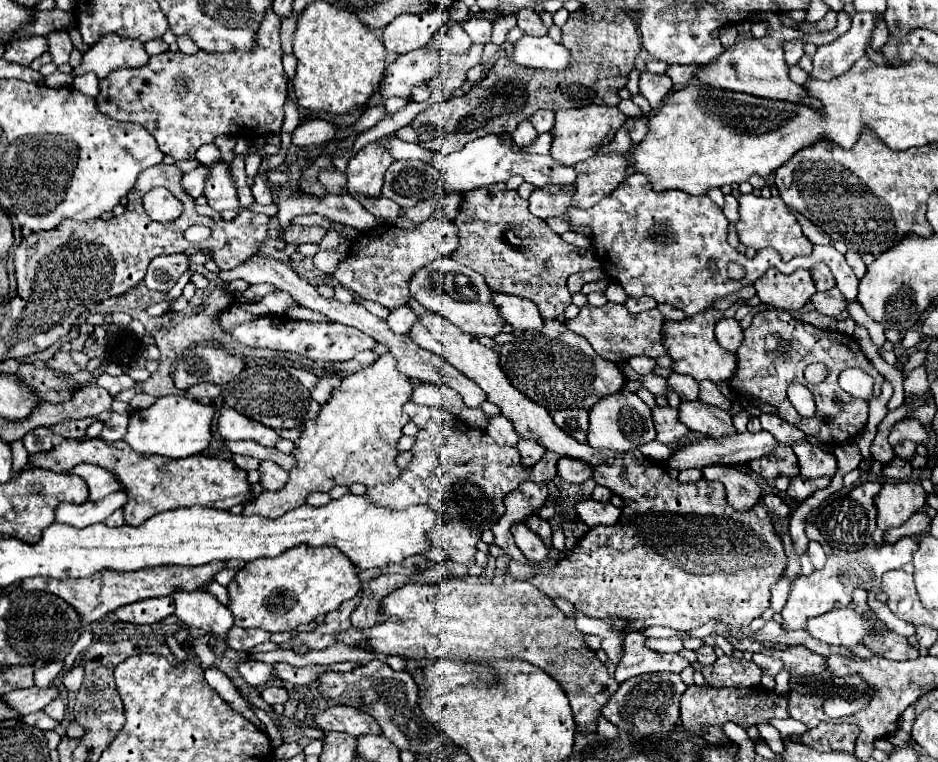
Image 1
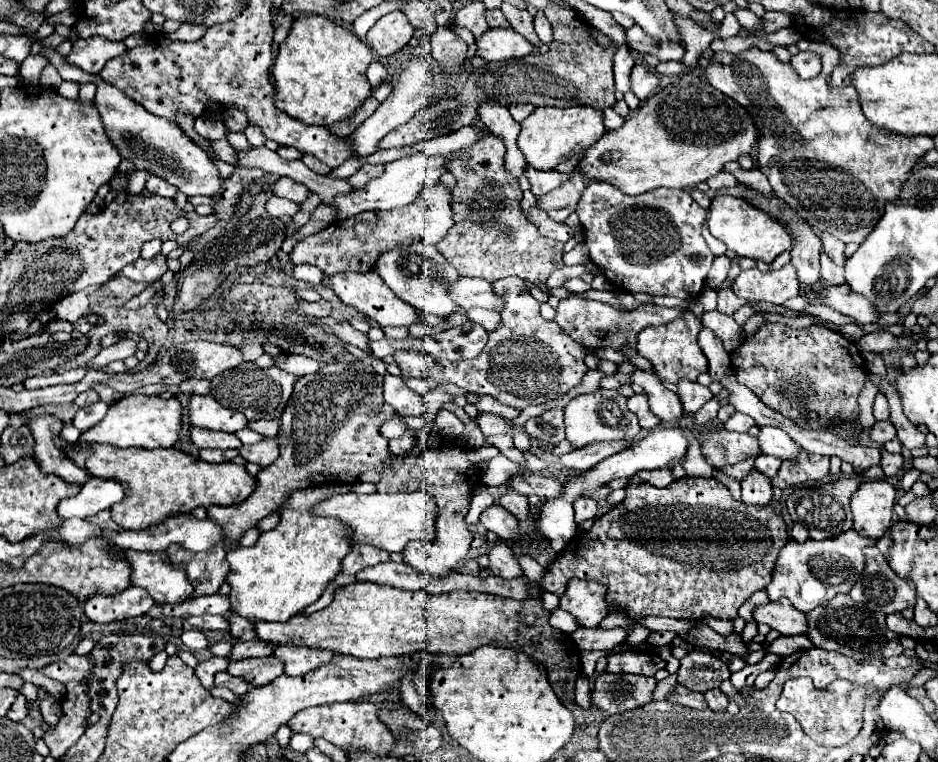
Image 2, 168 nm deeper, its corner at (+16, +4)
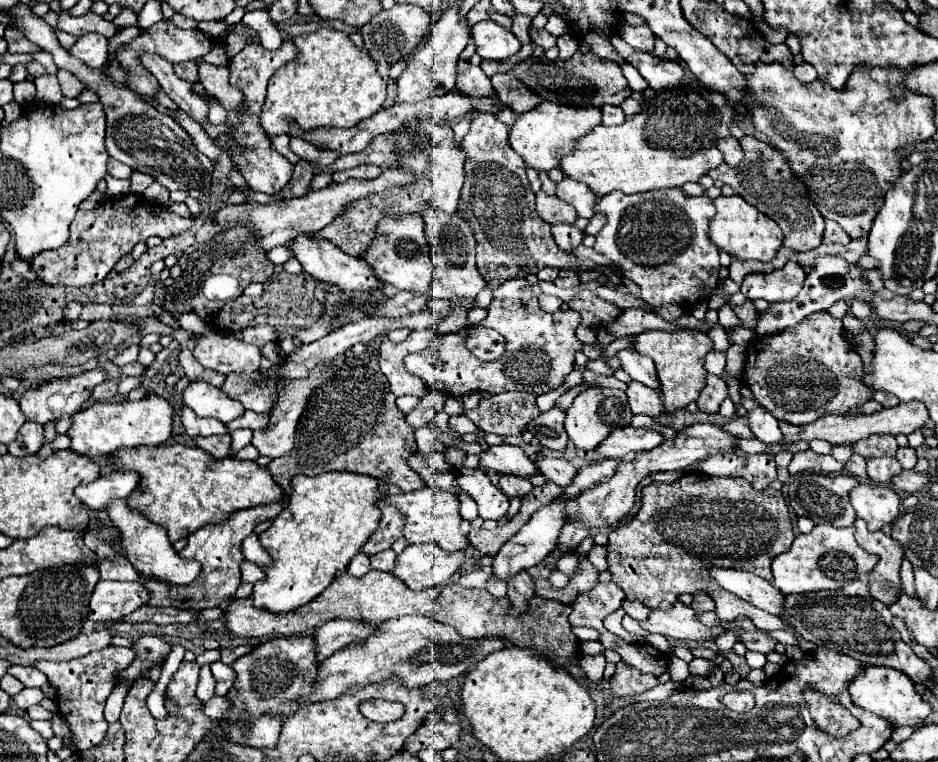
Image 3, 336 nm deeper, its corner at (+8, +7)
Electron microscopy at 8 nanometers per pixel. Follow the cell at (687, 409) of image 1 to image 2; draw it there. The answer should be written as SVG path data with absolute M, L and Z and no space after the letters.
M636 369L634 373L630 373L630 379L632 383L638 383L644 389L644 395L648 397L652 413L656 413L660 419L674 421L682 417L684 409L682 409L680 399L670 389L666 389L654 373Z

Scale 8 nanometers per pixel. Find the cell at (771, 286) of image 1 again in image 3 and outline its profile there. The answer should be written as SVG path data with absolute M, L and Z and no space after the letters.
M786 262L784 268L770 274L752 272L744 278L740 292L750 300L768 300L768 302L786 302L792 300L806 280L806 272L796 262Z

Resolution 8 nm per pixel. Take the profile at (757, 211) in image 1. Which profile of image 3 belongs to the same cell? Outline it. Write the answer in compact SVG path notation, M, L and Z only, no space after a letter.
M720 196L714 200L716 216L710 220L710 240L724 252L728 252L732 258L738 260L760 260L770 262L778 248L782 246L782 232L780 226L758 212L754 206L750 206L742 196Z

